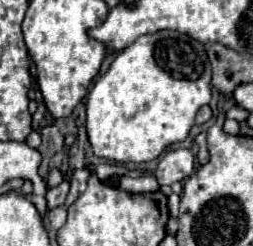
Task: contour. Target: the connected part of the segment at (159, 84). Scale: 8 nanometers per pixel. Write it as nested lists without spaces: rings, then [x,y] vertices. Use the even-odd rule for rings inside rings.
[[[158,31],[138,37],[132,45],[122,49],[112,61],[110,69],[100,75],[86,97],[86,129],[88,141],[96,157],[112,163],[148,163],[160,157],[170,145],[188,137],[194,125],[194,115],[202,105],[210,103],[212,69],[206,49],[200,41],[178,31]]]

